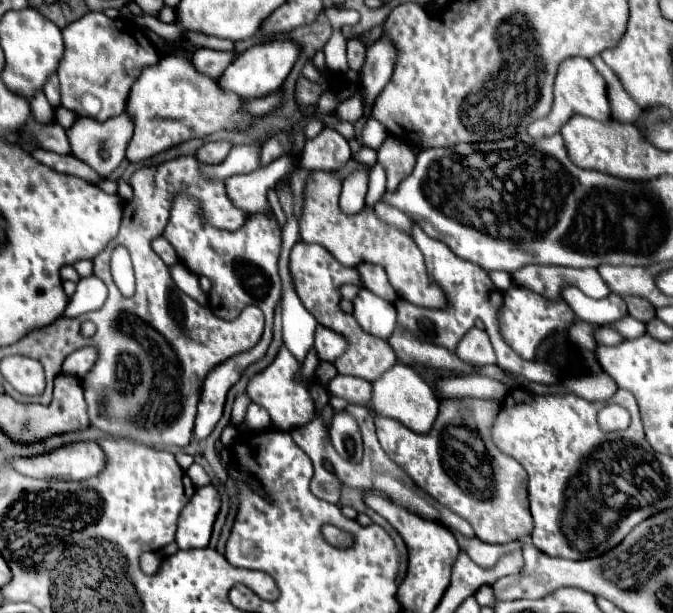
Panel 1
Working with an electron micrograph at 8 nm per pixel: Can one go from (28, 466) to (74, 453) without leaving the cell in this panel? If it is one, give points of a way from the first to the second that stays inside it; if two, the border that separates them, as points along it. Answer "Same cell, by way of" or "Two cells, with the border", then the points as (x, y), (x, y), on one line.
Same cell, by way of (31, 469)

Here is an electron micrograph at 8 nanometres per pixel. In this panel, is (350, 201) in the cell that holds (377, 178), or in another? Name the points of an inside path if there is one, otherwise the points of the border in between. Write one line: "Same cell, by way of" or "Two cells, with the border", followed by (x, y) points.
Two cells, with the border (366, 207), (365, 197), (368, 192), (369, 185), (369, 168)

